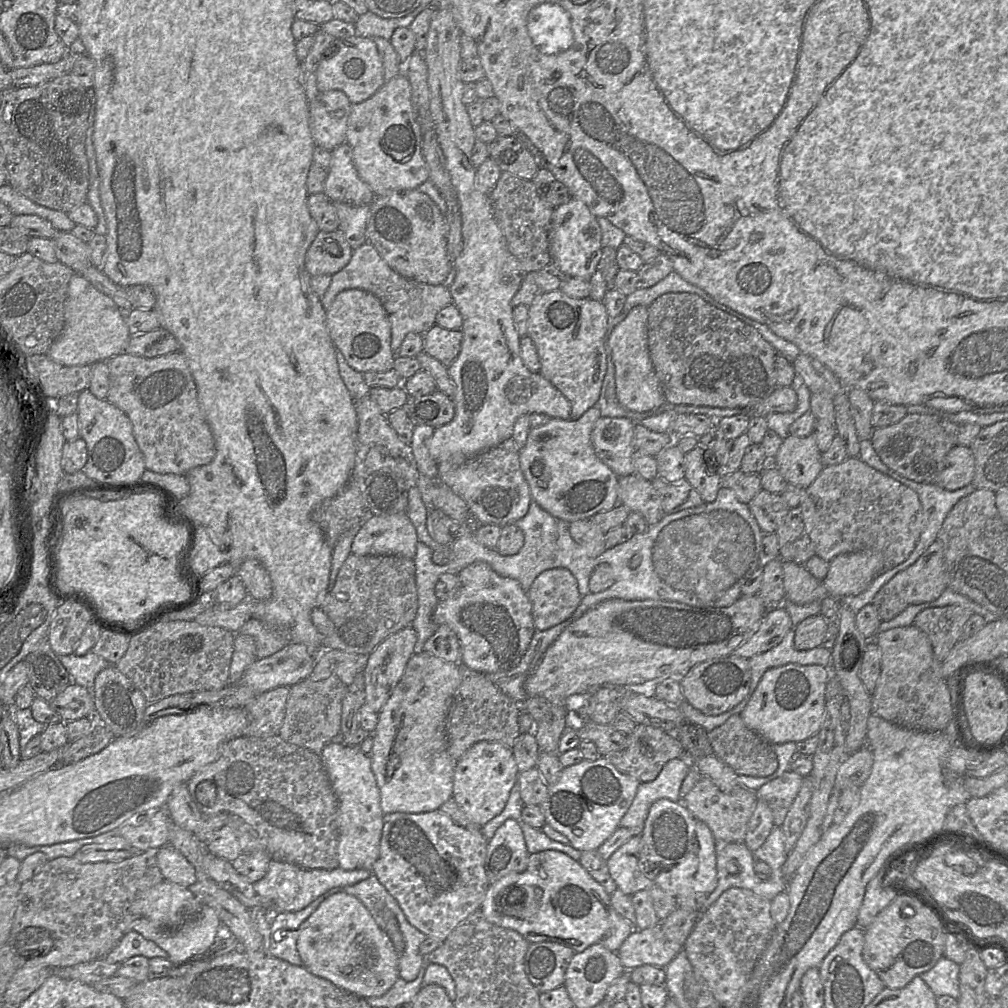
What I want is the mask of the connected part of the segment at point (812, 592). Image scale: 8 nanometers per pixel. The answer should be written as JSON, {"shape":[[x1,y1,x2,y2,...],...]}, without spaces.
{"shape":[[782,562,784,600,797,605,821,601,828,596,822,581,811,575,804,565]]}

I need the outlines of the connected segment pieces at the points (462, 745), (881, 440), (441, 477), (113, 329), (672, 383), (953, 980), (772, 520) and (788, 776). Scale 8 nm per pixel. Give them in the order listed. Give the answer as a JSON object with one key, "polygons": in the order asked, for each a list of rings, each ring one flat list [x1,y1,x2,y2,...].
{"polygons":[[[460,664,461,684,454,696,447,724,447,751,454,760,479,741,499,742,512,748,520,736,519,716,521,705,504,694,485,674,473,671]],[[907,414,898,423,874,429,871,443,881,461,900,476,918,483,934,484,944,468,948,452,957,446,959,425,925,414]],[[511,437,461,464,441,461,437,467,438,482,448,486,466,502,471,518,478,524,504,526,527,514,532,496,520,467,519,449]],[[75,273,69,281,64,302,64,328,46,355,55,363,78,366,107,361,123,353,131,336,125,313,108,295,99,291,80,273]],[[666,293,648,306,648,348,667,405,750,409,778,387,775,348,741,320,693,293]],[[941,957,933,968,919,976,937,998,948,995,958,1000,959,971,960,965]],[[764,490,747,505,764,534,775,533,791,509,780,494]],[[787,770,782,776,762,785,755,791,757,800,764,801,770,808,774,827,780,827,797,796,804,777]]]}

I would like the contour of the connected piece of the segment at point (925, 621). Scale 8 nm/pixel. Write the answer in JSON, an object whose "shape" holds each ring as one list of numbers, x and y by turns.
{"shape":[[960,606,928,608,915,616,912,625,928,636,935,659,942,662,960,640,963,627,972,614]]}

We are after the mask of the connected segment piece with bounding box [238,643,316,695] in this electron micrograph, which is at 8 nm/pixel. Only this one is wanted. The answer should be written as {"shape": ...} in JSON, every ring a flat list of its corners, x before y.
{"shape":[[290,643,272,656,255,660,238,684,251,688,257,695,277,687,290,688,305,680,315,663,316,654,307,646]]}

